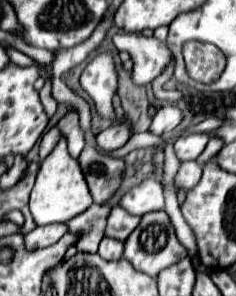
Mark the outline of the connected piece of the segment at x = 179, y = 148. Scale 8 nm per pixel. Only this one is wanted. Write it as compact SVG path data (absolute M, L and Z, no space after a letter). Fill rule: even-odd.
M186 134L174 142L178 160L196 160L208 144L208 134Z

